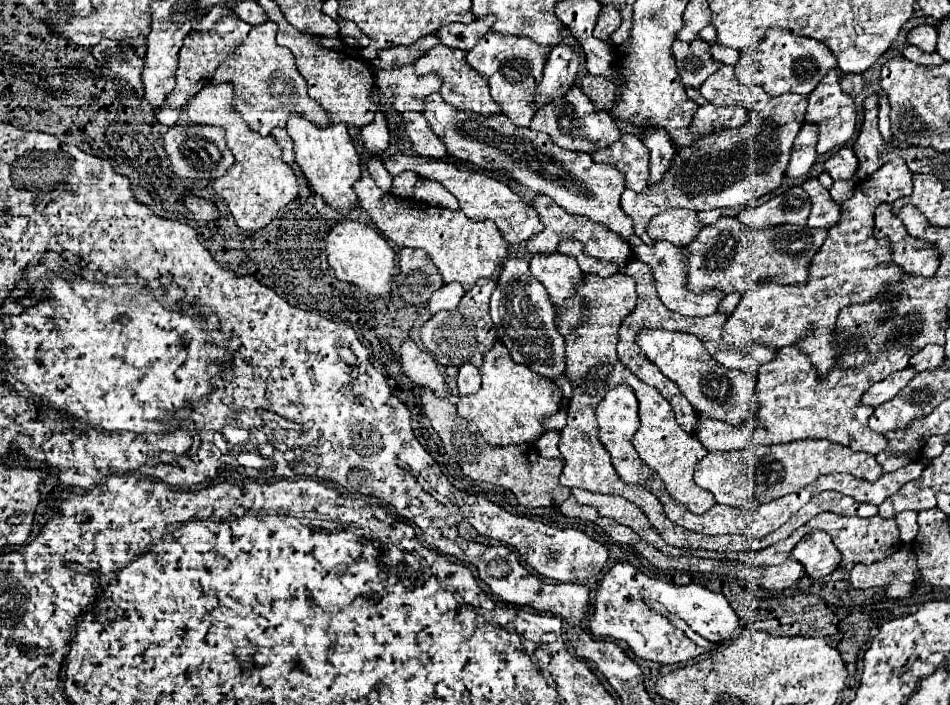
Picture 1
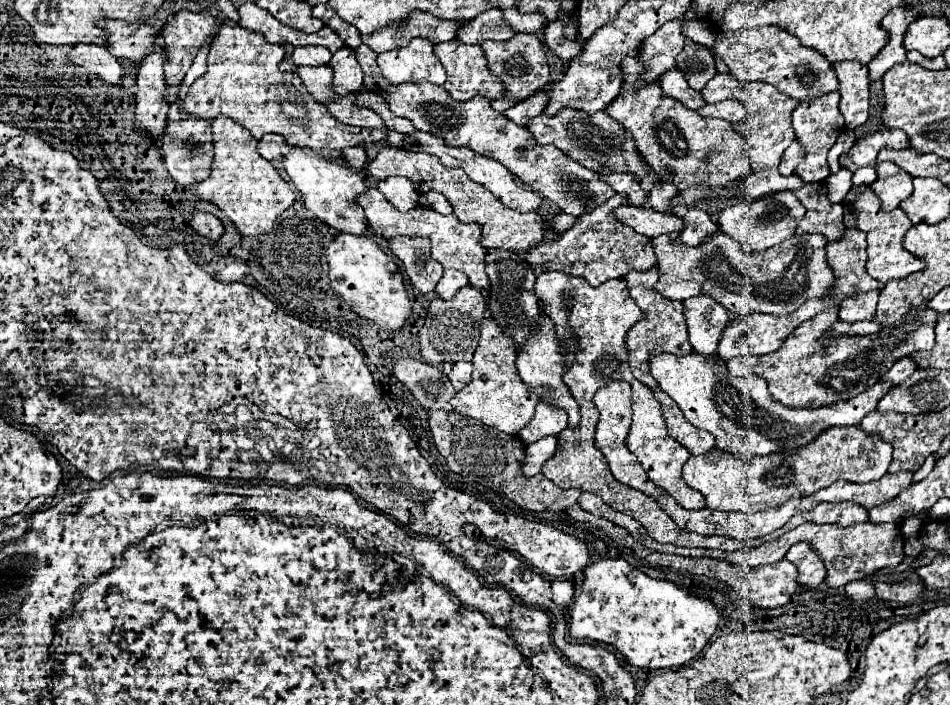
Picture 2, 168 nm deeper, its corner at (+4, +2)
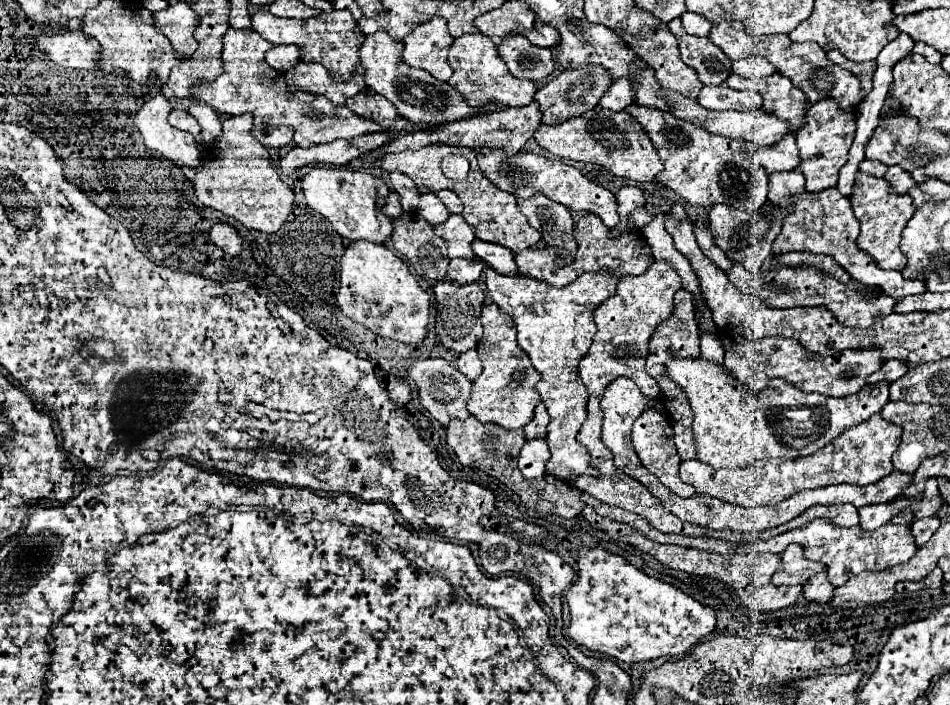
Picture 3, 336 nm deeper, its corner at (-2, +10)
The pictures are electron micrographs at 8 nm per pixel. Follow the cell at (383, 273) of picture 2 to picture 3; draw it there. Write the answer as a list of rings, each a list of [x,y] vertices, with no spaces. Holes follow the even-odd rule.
[[[353,242],[341,258],[337,304],[347,318],[367,326],[381,338],[421,344],[429,332],[429,294],[419,286],[407,264],[391,250],[371,242]]]

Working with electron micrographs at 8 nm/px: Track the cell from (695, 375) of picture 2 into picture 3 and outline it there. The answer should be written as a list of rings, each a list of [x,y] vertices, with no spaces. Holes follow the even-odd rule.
[[[703,358],[671,360],[671,364],[667,364],[667,372],[687,392],[691,400],[691,410],[695,412],[693,418],[693,440],[697,448],[695,458],[703,460],[713,468],[743,468],[753,460],[765,460],[765,458],[797,460],[801,456],[811,456],[819,448],[827,446],[837,436],[841,436],[847,428],[869,420],[873,414],[879,414],[881,408],[889,402],[889,384],[883,382],[867,384],[855,396],[847,396],[839,400],[839,398],[827,398],[819,394],[805,394],[797,388],[791,388],[791,384],[787,384],[781,378],[771,380],[771,386],[761,394],[751,394],[737,384],[737,378],[729,370],[721,370],[717,364],[711,364],[709,360]]]

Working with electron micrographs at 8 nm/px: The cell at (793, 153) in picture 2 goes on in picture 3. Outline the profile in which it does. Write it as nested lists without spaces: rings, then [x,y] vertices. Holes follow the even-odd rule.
[[[787,134],[783,140],[771,146],[755,146],[751,142],[743,144],[743,150],[765,168],[767,174],[795,170],[799,166],[799,148],[795,144],[795,136]]]

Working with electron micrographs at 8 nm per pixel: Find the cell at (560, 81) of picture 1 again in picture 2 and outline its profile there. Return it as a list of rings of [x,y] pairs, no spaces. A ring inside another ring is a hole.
[[[547,86],[541,88],[539,92],[535,92],[533,96],[529,96],[527,100],[517,102],[513,108],[509,108],[509,110],[505,112],[505,116],[507,116],[509,120],[513,120],[515,124],[525,126],[529,118],[533,118],[533,116],[537,116],[537,114],[541,114],[541,112],[545,110],[545,104],[549,102],[549,94],[547,94],[545,90],[547,90]]]

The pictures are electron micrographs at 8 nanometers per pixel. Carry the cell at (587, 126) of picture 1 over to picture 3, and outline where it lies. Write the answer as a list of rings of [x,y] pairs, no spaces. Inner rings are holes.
[[[593,108],[581,118],[567,120],[559,126],[539,126],[533,134],[537,144],[557,158],[595,164],[615,178],[633,182],[651,182],[663,170],[657,148],[651,144],[645,128],[627,112],[611,112],[607,108]]]

